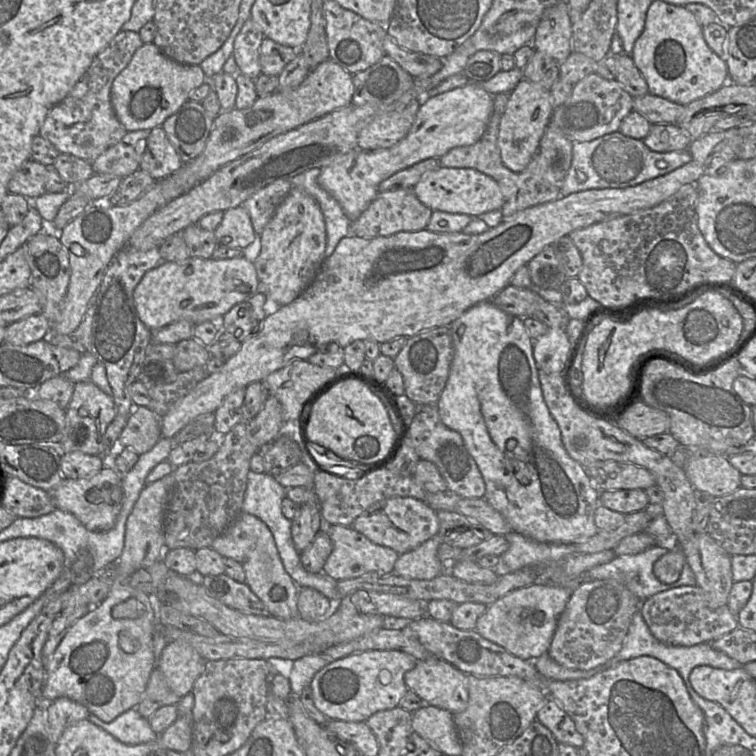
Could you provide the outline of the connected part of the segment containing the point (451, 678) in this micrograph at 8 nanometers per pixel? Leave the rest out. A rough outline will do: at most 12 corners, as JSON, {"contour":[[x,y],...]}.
{"contour":[[430,656],[404,681],[425,704],[468,705],[467,675]]}

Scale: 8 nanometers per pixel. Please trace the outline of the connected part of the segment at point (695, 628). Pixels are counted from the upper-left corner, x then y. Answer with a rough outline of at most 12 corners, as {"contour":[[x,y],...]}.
{"contour":[[697,585],[643,600],[652,635],[668,645],[711,643],[739,627]]}

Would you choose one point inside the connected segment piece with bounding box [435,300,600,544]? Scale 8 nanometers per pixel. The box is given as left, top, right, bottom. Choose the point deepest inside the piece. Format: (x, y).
(493, 398)

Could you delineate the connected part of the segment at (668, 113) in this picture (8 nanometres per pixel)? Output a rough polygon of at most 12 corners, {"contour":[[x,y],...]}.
{"contour":[[647,93],[633,110],[651,124],[677,124],[685,106]]}

